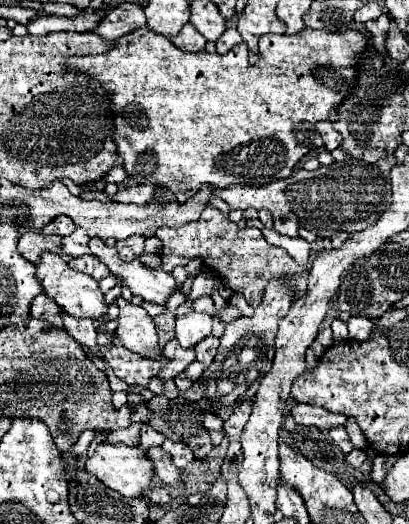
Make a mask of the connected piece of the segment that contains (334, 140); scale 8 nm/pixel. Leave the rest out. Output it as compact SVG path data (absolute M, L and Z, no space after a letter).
M319 121L319 125L315 125L315 127L317 127L317 131L321 133L327 151L333 151L333 149L337 149L337 147L341 145L343 139L341 139L341 135L331 127L331 121Z

